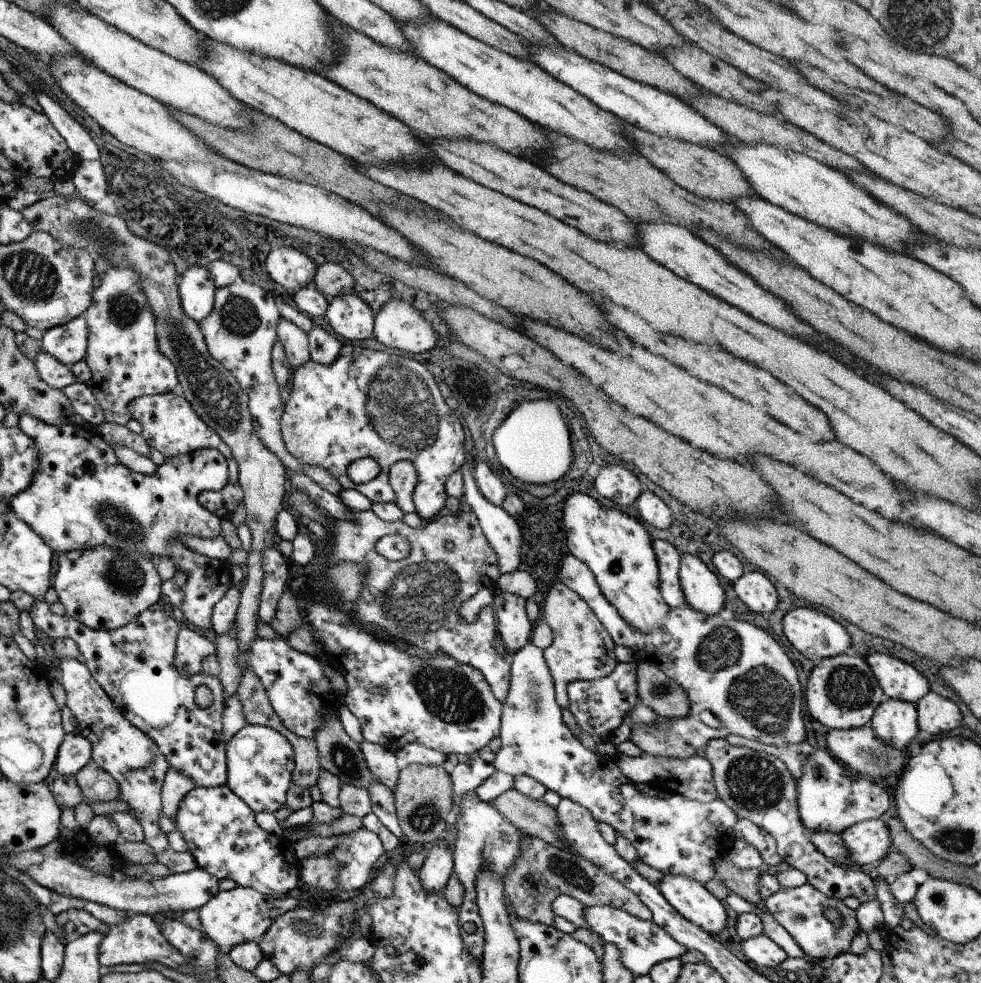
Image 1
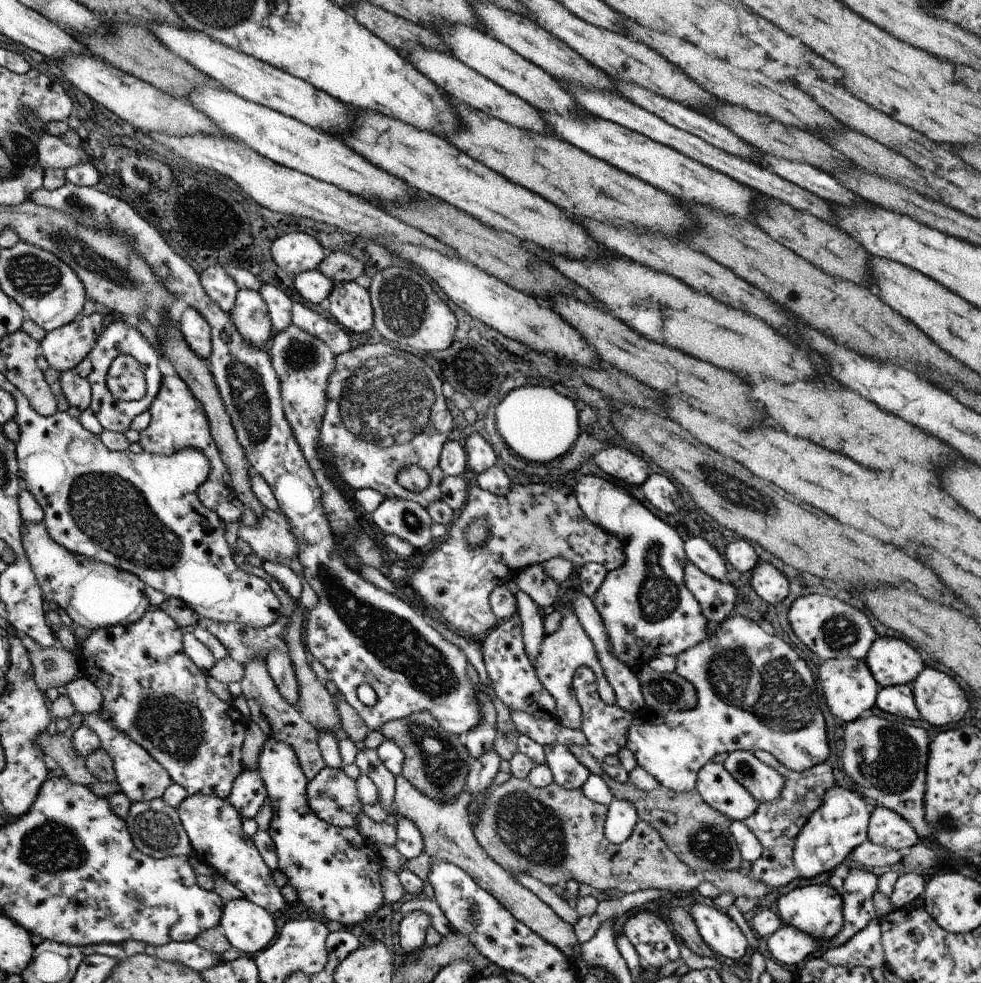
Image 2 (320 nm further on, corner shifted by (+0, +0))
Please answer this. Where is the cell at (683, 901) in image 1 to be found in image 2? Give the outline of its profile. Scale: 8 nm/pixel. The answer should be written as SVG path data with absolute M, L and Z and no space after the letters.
M699 903L689 910L704 942L720 956L741 960L750 951L746 937L726 913L715 906Z

